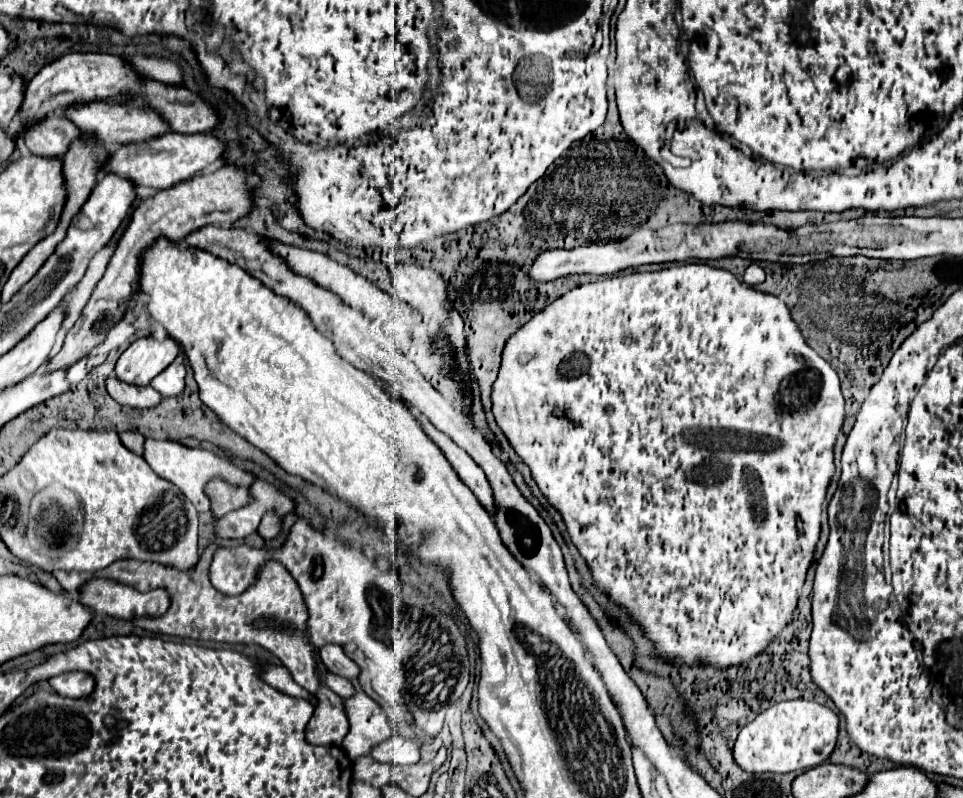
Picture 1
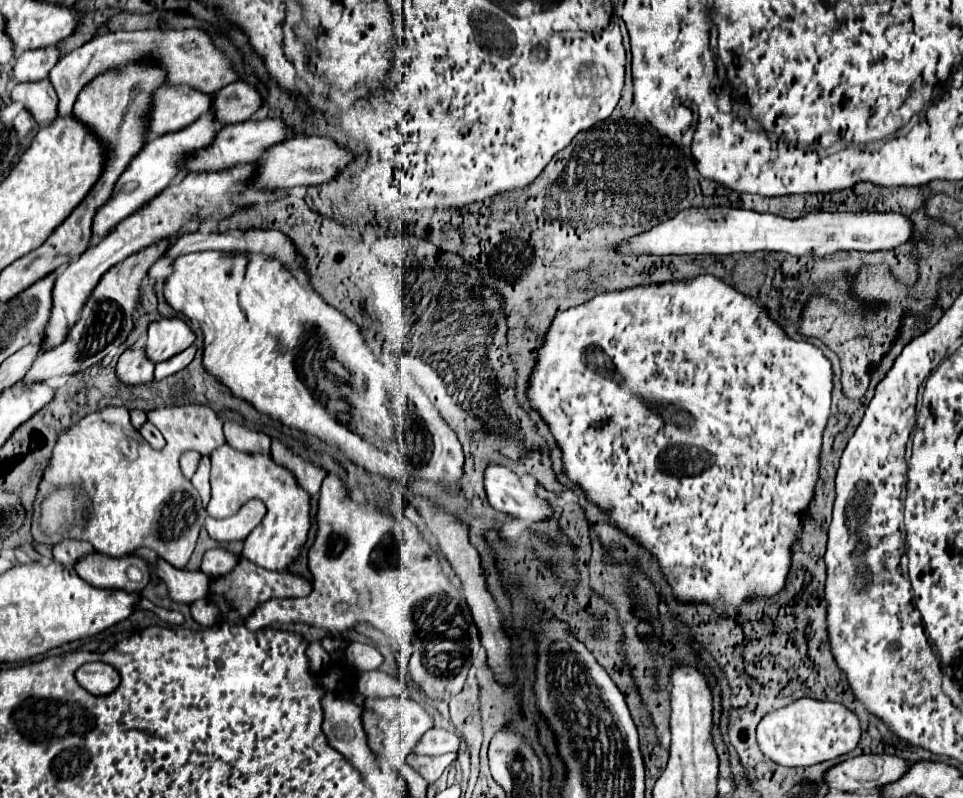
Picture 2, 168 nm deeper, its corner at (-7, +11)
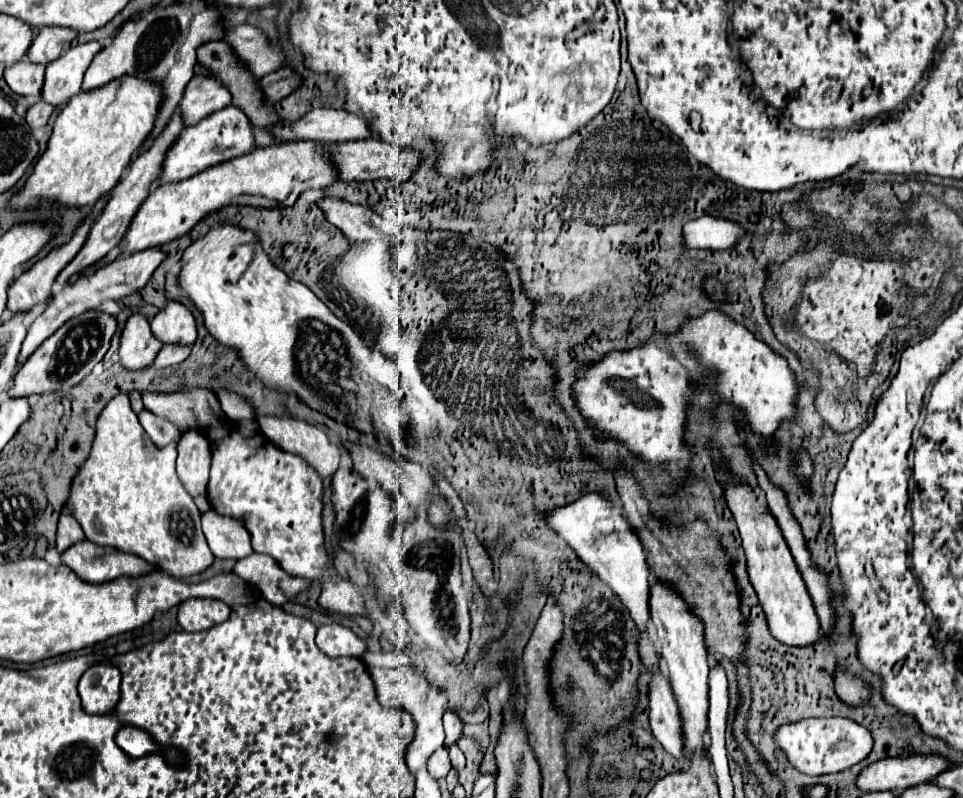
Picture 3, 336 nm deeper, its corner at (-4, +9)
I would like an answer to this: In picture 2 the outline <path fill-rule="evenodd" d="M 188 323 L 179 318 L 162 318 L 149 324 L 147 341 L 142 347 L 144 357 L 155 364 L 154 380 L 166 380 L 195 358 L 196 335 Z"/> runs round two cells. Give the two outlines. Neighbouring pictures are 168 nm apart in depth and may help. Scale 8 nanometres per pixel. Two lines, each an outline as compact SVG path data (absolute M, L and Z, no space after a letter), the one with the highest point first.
M162 318L149 324L147 341L142 345L144 357L151 364L159 364L194 344L196 335L188 323L179 318Z
M192 344L187 349L184 349L178 355L171 357L171 359L167 361L163 361L162 363L155 364L154 368L154 380L161 381L166 380L169 375L175 375L178 371L185 369L193 358L196 355L196 345Z

